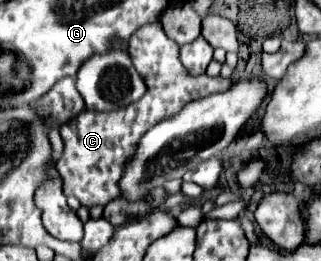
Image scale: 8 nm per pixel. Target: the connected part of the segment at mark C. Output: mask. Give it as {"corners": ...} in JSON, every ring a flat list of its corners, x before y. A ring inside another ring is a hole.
{"corners":[[148,23,138,27,130,37,130,57,133,65,142,73,148,91,146,95,118,111,82,111,74,119,60,127,60,135,64,141,64,153,56,163,64,179,66,197,76,197,84,207,106,205,118,197,118,177,122,177,122,165,134,155,134,149,150,127,158,121,172,117,187,103,202,99,213,93,222,93,230,88,232,82,218,75,208,77,207,74,191,76,179,58,180,47,176,41,164,35,160,23]]}

